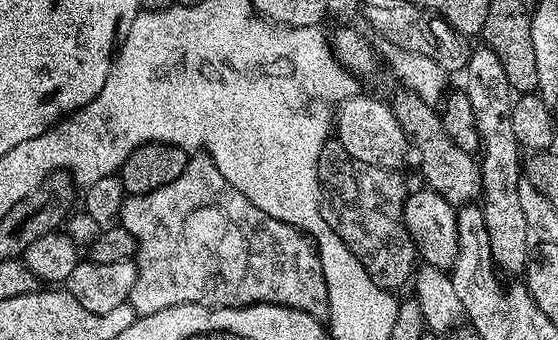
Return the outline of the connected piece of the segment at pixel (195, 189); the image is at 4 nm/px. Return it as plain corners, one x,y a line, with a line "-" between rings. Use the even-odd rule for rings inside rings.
205,154
191,155
187,159
184,174
180,174
176,182
168,182
168,186
160,186
160,190
152,190
143,196
127,195
122,202
120,227
134,236
136,245
138,273
136,274
136,286
132,286
132,294
128,303
138,316
156,314
156,310
164,310
181,304
205,304
211,308
245,308
247,304
283,304
319,318
325,317
330,311
328,286
324,282
324,270
318,257
318,247
314,245
314,241
299,228
292,227
288,222
280,222
280,218
272,218
264,214
264,210
252,206
252,202
244,198
244,194
240,194
240,190
236,190
236,186
232,186
228,178
224,178
224,174
220,174
220,170

